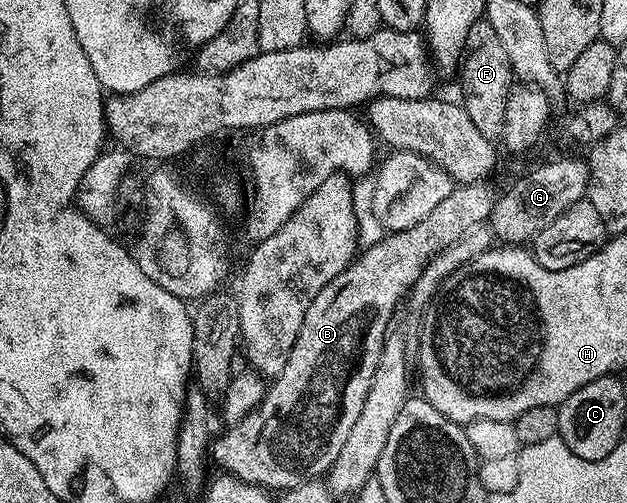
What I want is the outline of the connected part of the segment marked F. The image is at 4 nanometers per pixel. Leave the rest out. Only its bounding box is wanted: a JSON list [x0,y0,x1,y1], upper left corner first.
[458,17,514,141]

